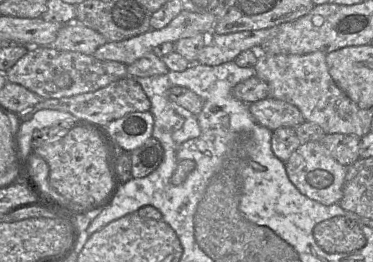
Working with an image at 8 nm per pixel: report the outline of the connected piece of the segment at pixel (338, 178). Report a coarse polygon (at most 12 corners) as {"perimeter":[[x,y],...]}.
{"perimeter":[[319,141],[302,143],[285,162],[308,198],[339,203],[347,167]]}

